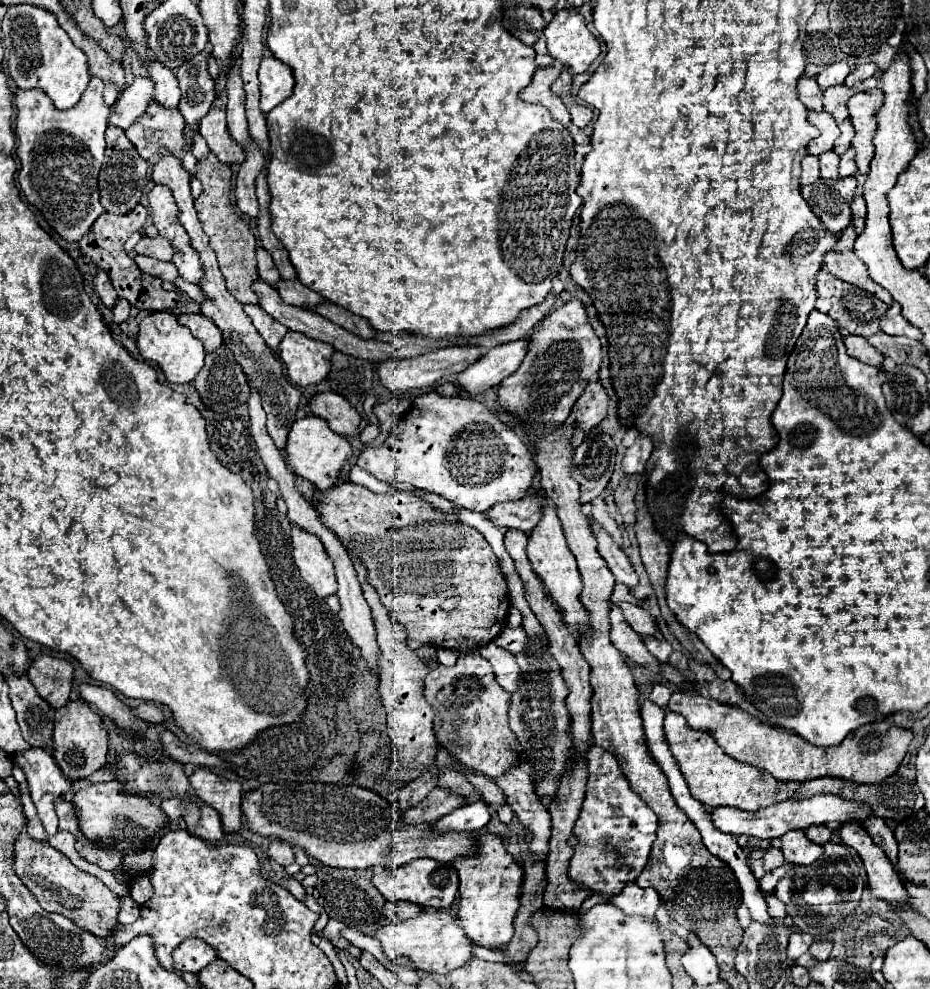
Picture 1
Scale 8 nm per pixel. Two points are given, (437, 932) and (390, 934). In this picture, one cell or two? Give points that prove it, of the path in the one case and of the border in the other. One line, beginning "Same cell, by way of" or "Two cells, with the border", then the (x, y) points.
Same cell, by way of (412, 935)

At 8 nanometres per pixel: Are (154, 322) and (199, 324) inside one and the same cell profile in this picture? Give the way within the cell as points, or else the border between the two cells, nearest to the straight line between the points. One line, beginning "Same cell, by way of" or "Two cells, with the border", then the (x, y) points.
Two cells, with the border (177, 316), (179, 323), (187, 327), (188, 330), (191, 330), (191, 333), (197, 339), (200, 339), (200, 342), (203, 342), (207, 353)

